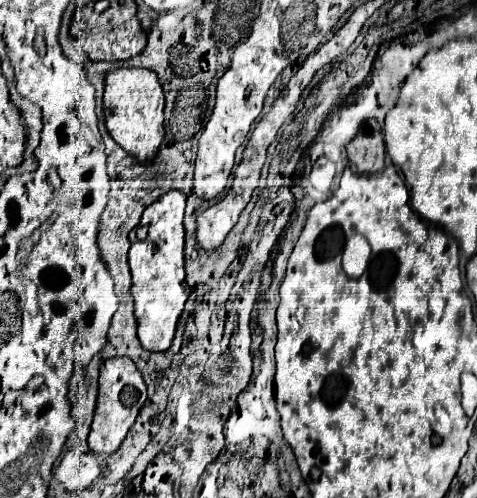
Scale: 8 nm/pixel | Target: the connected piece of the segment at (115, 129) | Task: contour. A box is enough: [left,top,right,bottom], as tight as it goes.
[104,69,164,165]

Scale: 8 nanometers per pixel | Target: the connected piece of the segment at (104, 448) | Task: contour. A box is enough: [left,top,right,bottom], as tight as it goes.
[90,359,146,455]

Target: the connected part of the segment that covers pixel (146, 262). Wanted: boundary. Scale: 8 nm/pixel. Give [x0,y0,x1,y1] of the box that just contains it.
[128,191,190,351]

